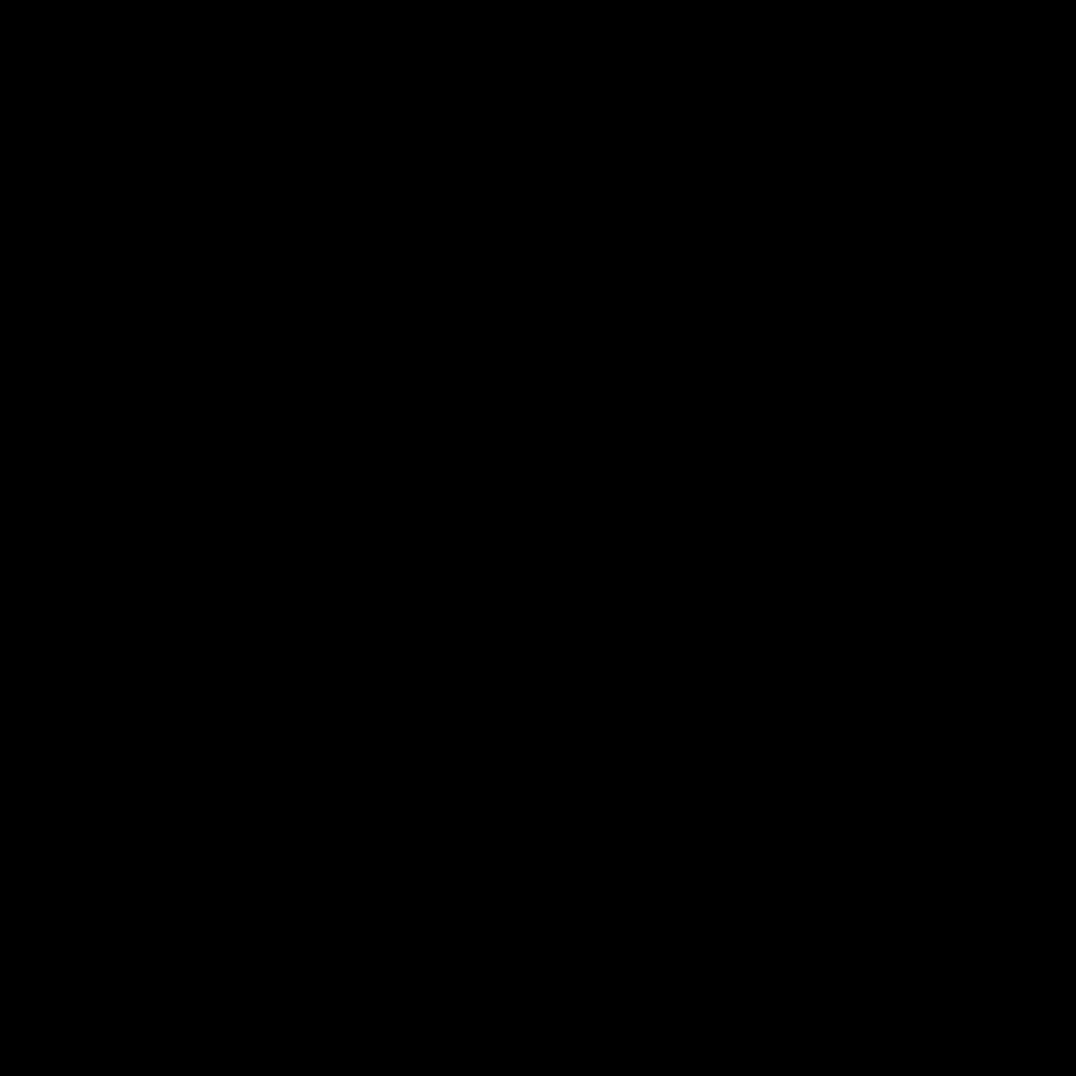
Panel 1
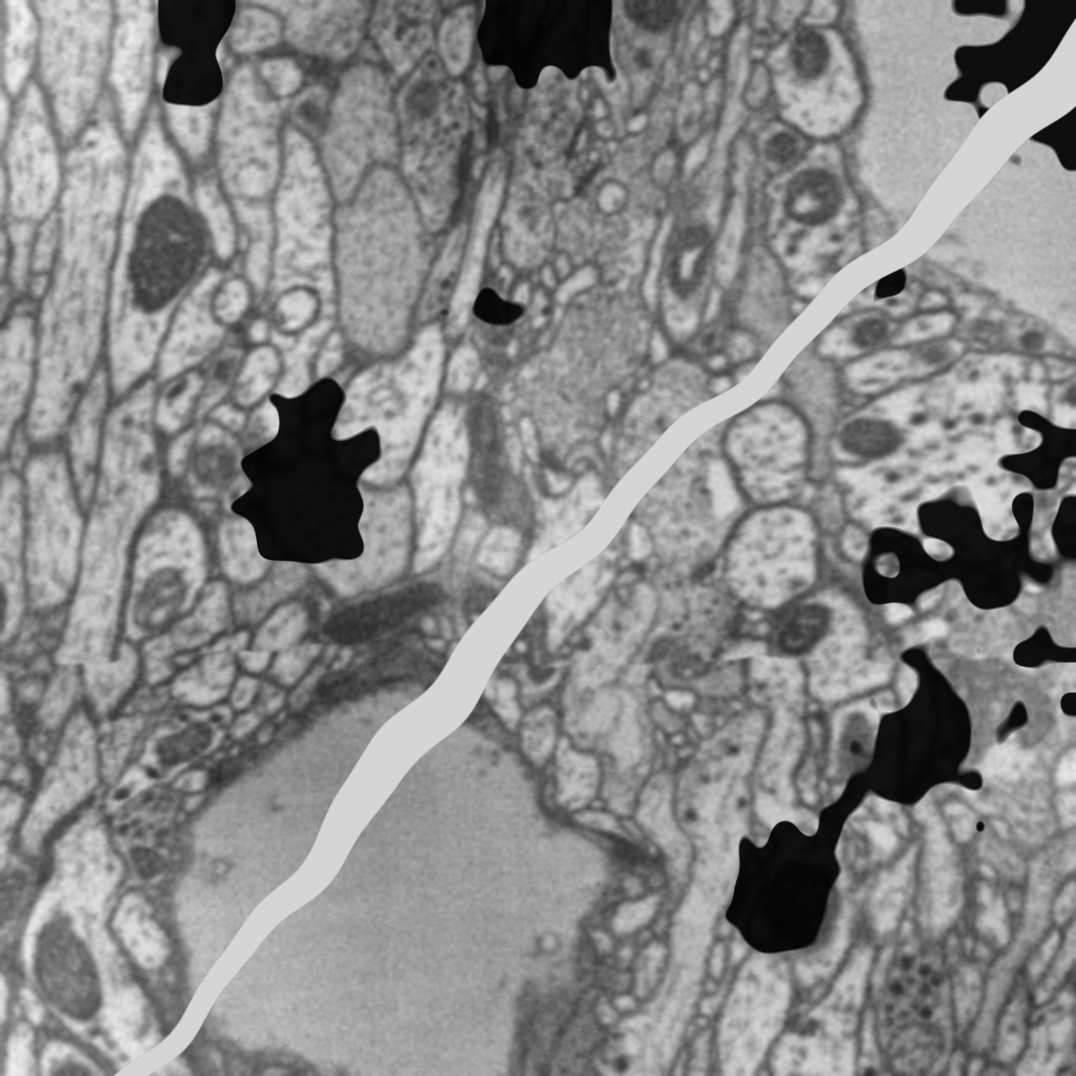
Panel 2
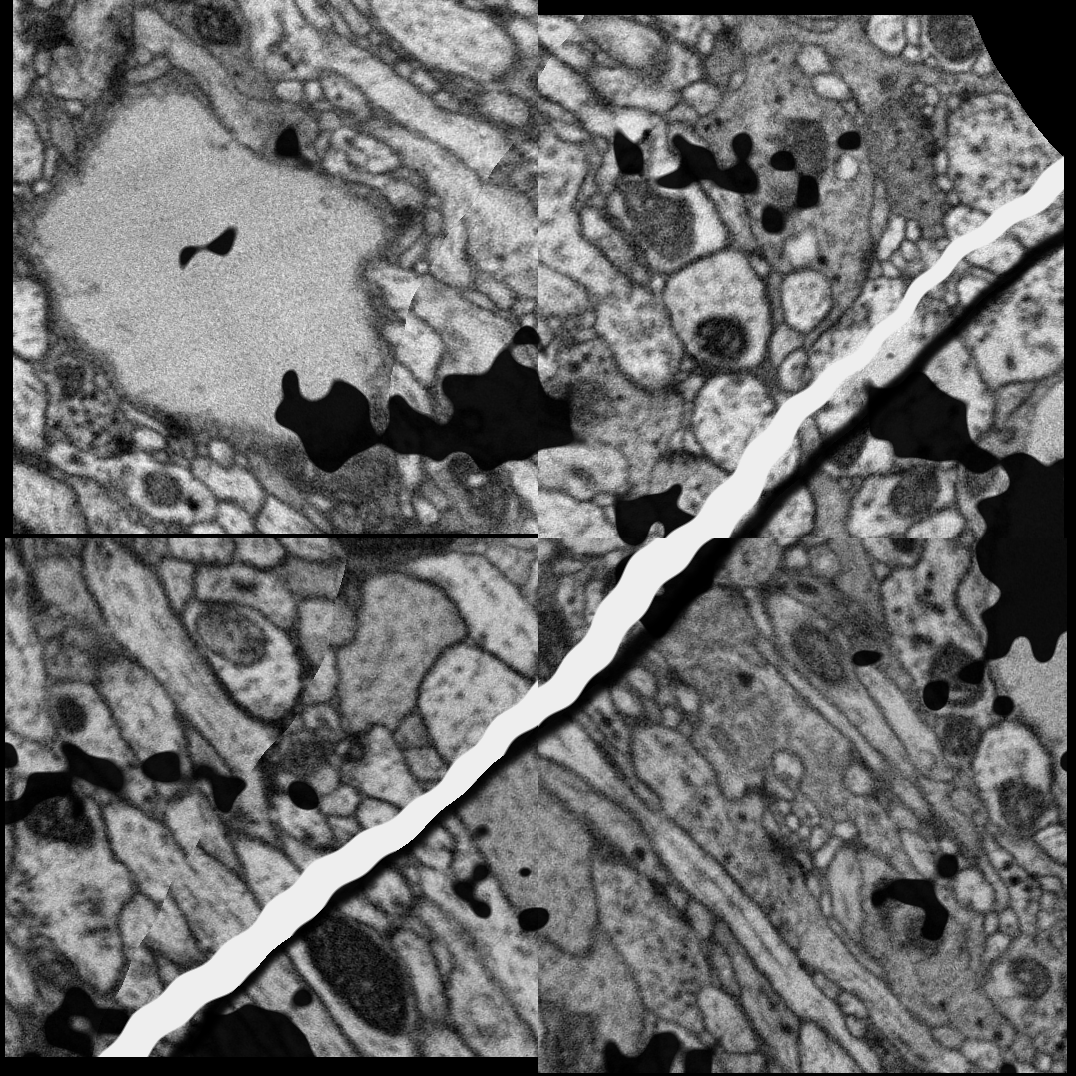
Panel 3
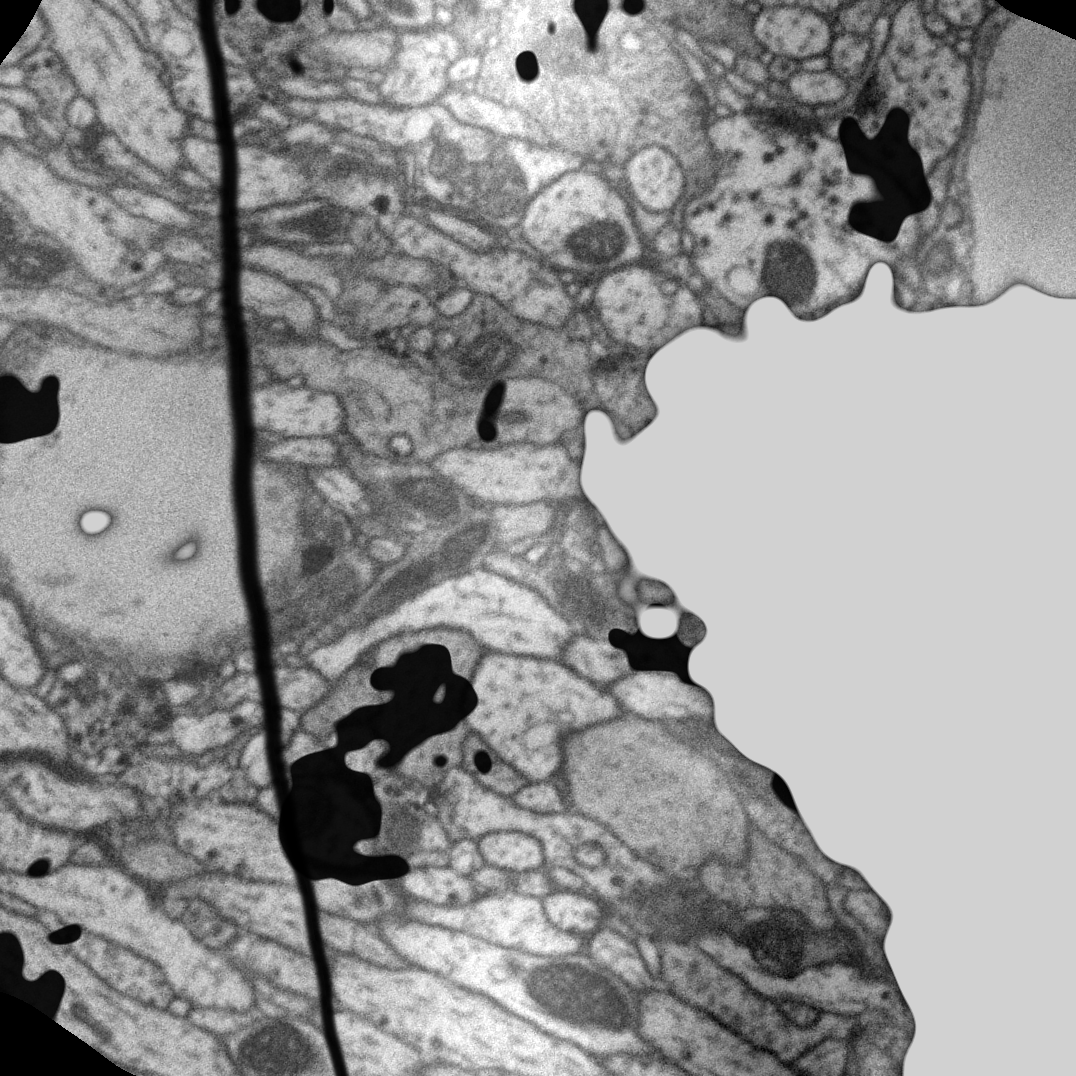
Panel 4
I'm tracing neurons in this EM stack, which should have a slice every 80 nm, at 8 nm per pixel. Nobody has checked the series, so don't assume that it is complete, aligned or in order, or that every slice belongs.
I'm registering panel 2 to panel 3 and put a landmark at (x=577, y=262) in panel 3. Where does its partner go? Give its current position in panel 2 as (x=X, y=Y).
(x=771, y=761)

